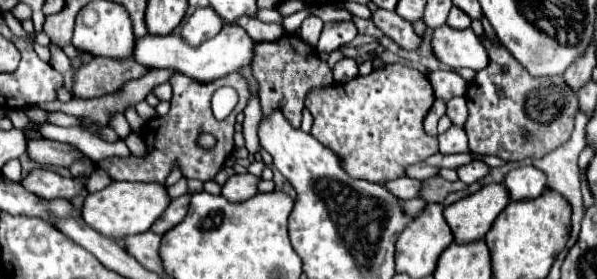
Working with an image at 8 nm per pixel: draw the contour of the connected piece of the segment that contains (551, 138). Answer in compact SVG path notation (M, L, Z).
M485 40L485 48L489 52L489 66L477 72L475 80L469 82L469 88L465 92L465 100L469 106L465 132L469 136L471 152L491 154L511 162L511 160L525 160L525 158L535 160L555 150L557 146L561 146L571 136L573 118L575 118L575 112L579 110L577 96L563 82L563 76L535 78L503 46L497 46L491 40Z

